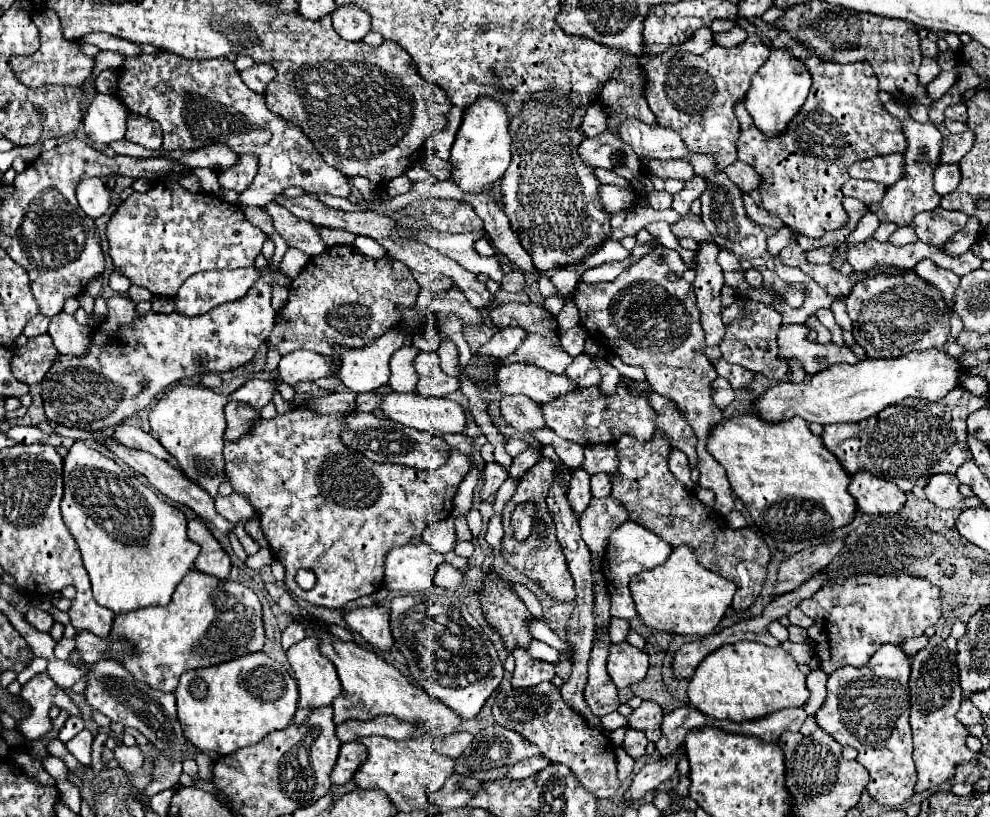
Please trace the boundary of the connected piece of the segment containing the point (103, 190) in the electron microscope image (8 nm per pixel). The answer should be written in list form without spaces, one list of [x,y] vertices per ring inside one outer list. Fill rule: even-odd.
[[[103,178],[81,180],[81,184],[77,188],[77,202],[89,218],[93,218],[93,220],[101,218],[111,206],[111,192],[109,192],[105,180]]]

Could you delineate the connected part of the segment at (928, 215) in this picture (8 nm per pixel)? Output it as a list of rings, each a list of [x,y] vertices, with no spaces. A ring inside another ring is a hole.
[[[937,206],[933,212],[921,212],[913,218],[913,230],[921,242],[941,248],[949,236],[965,228],[969,216]]]

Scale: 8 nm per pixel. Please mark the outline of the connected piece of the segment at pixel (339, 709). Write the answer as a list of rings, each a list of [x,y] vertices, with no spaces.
[[[307,626],[307,632],[315,632],[315,636],[321,640],[321,652],[329,656],[339,672],[343,692],[333,700],[335,724],[341,724],[345,720],[371,720],[381,714],[393,714],[401,722],[409,722],[417,728],[413,732],[413,738],[425,734],[431,734],[433,738],[443,738],[459,732],[461,718],[449,706],[423,692],[423,688],[413,686],[395,666],[387,664],[375,652],[365,650],[355,642],[341,642],[319,626]]]

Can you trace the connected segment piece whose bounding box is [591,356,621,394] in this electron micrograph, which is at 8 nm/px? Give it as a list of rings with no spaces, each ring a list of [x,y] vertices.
[[[591,356],[591,360],[595,362],[595,366],[597,366],[599,372],[601,372],[601,384],[599,384],[601,392],[613,394],[615,388],[617,388],[617,382],[619,382],[619,378],[621,378],[621,374],[619,374],[607,360],[603,360],[601,356]]]

